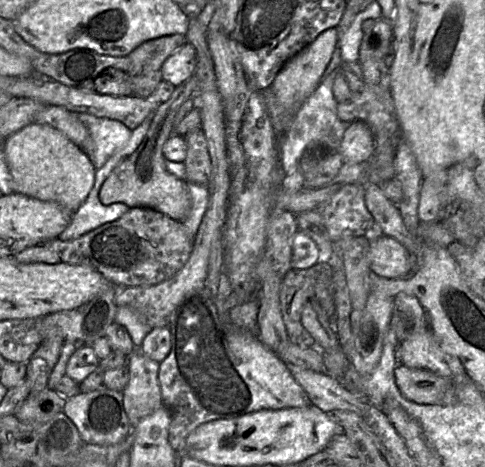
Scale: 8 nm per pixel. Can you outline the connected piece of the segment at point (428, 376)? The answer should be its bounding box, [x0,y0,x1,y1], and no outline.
[394,365,456,405]

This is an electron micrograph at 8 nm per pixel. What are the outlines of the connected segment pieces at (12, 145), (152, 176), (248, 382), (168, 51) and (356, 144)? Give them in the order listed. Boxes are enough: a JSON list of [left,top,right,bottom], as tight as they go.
[[3,123,96,212],[99,74,195,223],[158,287,311,451],[127,34,186,98],[339,120,374,162]]

